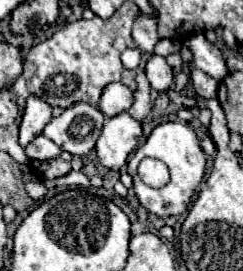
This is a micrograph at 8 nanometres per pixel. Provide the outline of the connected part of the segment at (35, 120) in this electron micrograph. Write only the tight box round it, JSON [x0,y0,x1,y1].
[19,97,51,147]

